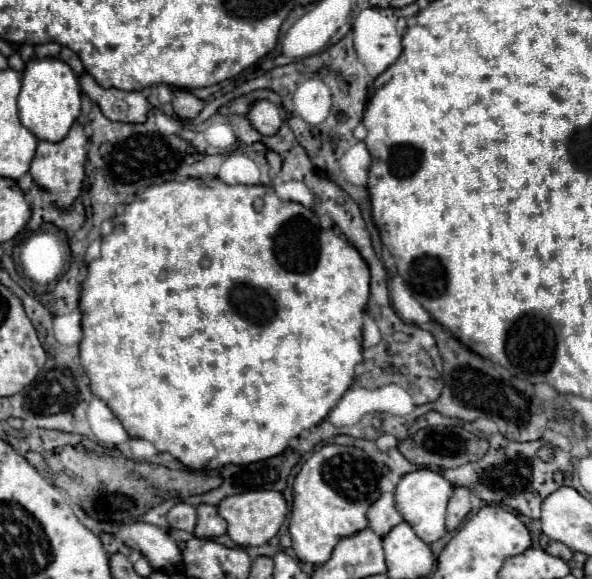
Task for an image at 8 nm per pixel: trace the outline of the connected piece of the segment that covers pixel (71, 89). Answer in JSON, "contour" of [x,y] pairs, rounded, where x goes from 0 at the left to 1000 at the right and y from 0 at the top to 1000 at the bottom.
{"contour":[[[96,100],[49,104],[39,124],[39,152],[29,169],[29,183],[32,183],[35,214],[49,228],[56,228],[63,242],[100,245],[113,235],[120,214],[130,207],[137,193],[133,138],[123,128],[123,121]]]}

